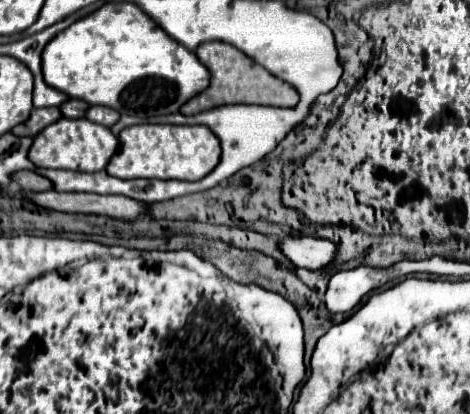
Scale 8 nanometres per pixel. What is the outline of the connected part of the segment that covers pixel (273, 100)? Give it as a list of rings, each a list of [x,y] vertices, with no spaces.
[[[206,42],[196,50],[196,56],[200,58],[200,62],[204,66],[208,66],[212,80],[210,80],[210,86],[204,92],[200,92],[188,104],[184,104],[184,108],[180,110],[182,114],[194,116],[194,114],[200,114],[204,110],[224,106],[224,104],[266,104],[266,106],[288,106],[288,108],[292,108],[300,100],[300,94],[296,92],[294,86],[290,86],[284,80],[266,72],[266,68],[262,68],[260,64],[250,60],[244,52],[234,48],[232,44]]]

